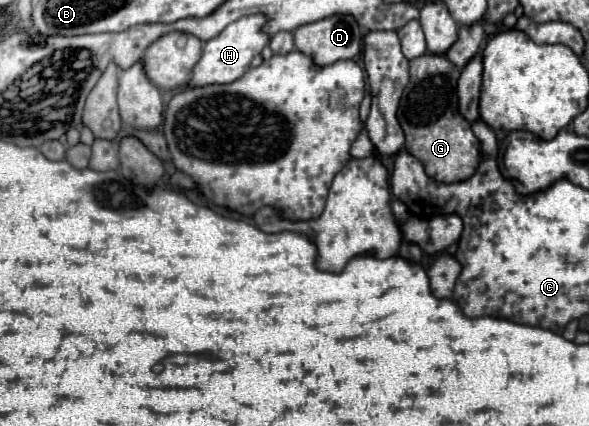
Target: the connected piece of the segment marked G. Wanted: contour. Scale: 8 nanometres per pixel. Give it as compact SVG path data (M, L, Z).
M426 53L410 61L410 83L404 89L398 121L406 133L406 149L418 157L426 169L426 175L438 183L456 183L464 181L474 175L480 157L480 141L470 129L470 123L458 113L458 95L456 95L456 81L460 77L460 69L446 55L432 55Z

